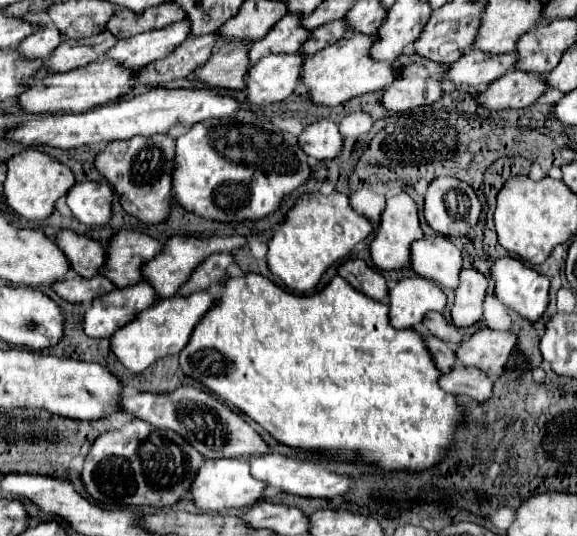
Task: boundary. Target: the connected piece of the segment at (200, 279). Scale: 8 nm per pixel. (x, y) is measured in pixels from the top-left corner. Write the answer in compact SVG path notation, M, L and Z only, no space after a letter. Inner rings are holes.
M215 253L213 257L207 257L207 261L199 263L195 267L195 273L179 287L179 295L187 297L195 291L203 291L213 283L221 283L225 279L227 265L233 263L233 257L229 253Z

